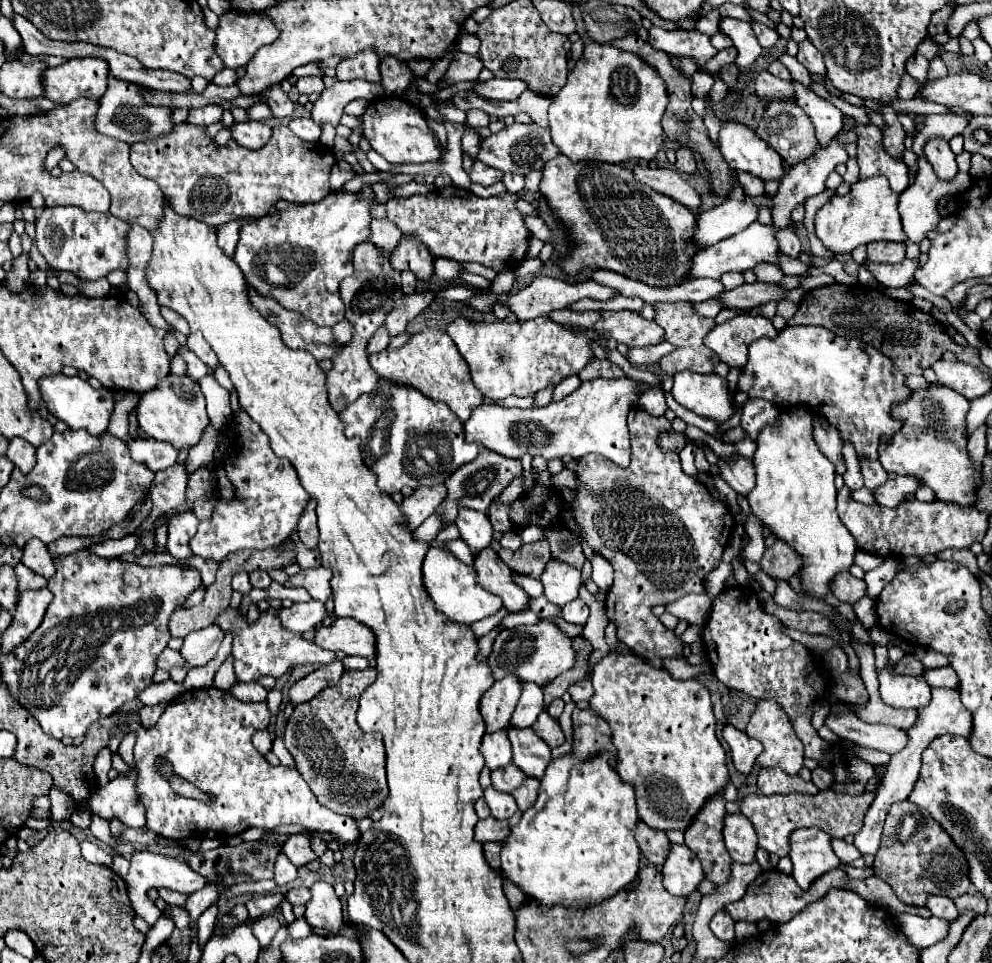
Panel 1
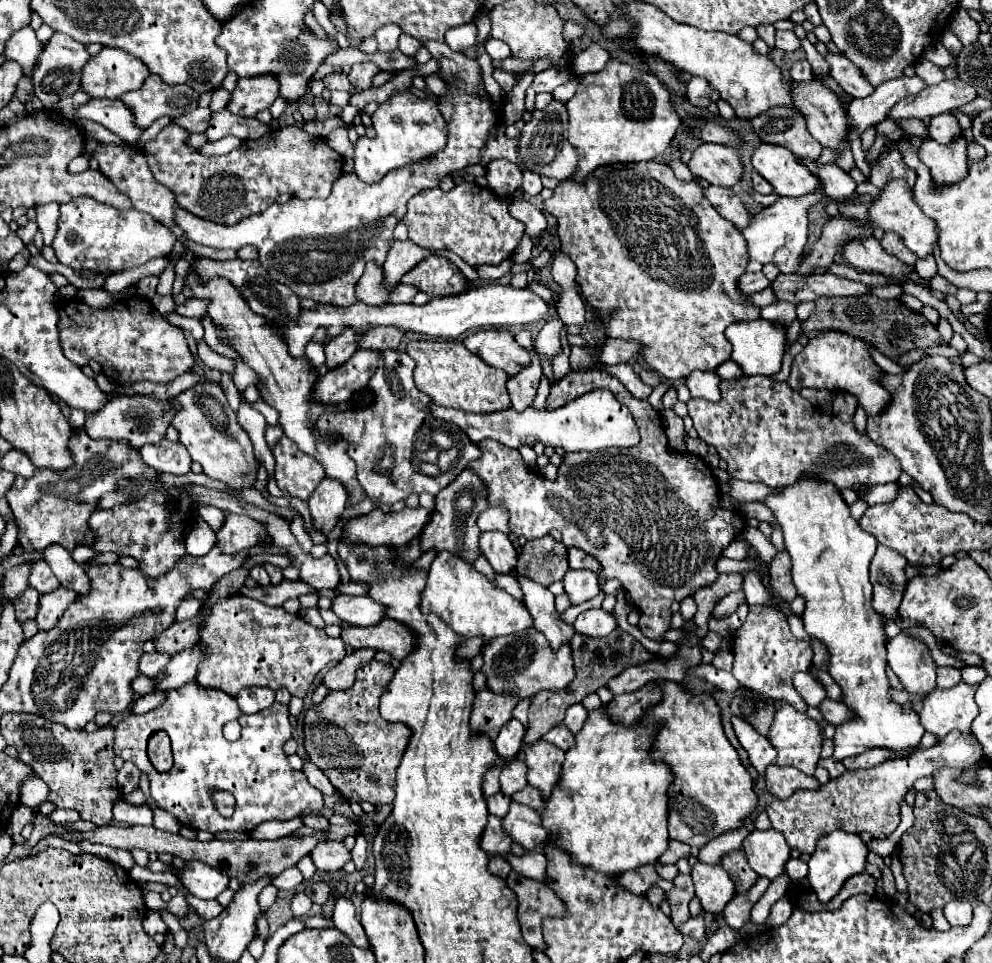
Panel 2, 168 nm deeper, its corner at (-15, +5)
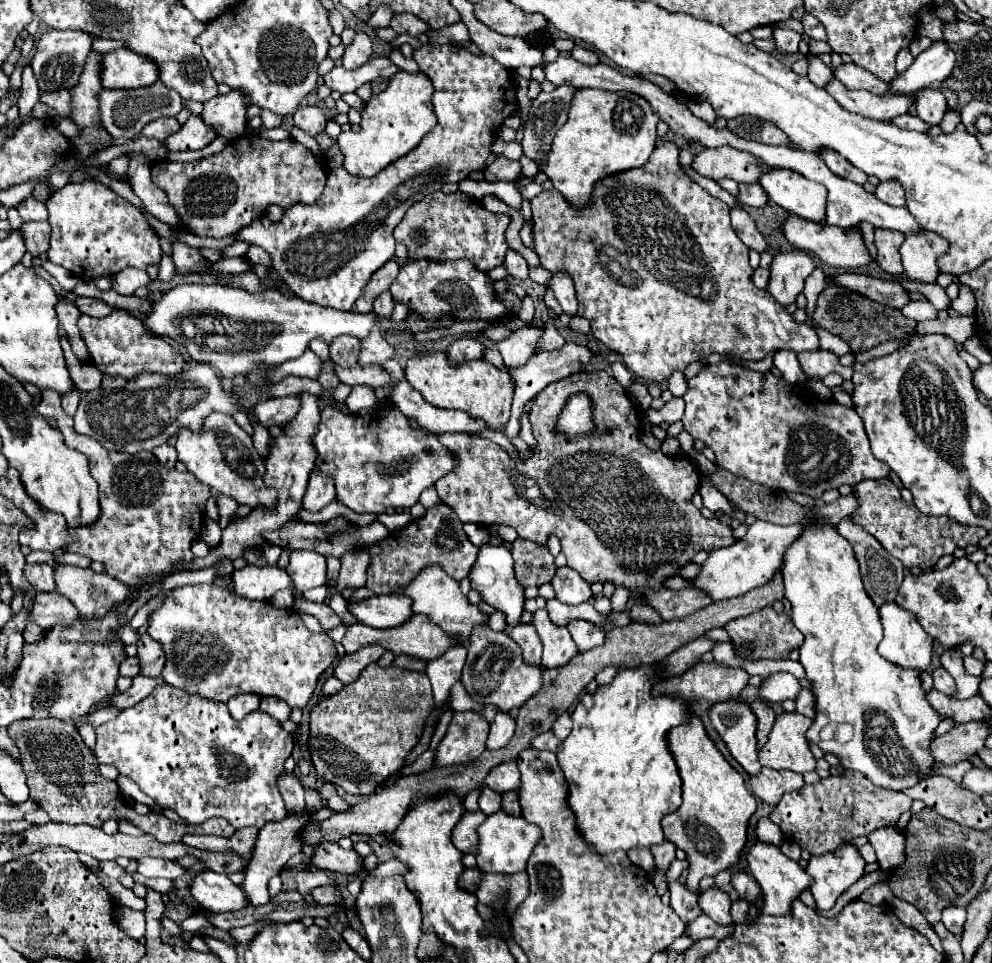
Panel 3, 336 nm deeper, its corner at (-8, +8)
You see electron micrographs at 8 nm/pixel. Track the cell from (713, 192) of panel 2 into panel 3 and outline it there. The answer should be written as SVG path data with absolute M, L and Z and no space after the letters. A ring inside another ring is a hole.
M732 207L730 217L732 217L732 227L734 227L736 235L742 239L744 245L748 245L748 249L754 249L758 253L768 249L766 239L756 229L756 223L754 223L752 215L744 207Z

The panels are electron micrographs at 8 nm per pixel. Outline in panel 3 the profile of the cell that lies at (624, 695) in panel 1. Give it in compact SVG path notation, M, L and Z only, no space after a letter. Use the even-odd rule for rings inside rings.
M694 711L688 723L666 733L666 741L682 777L682 805L662 819L662 829L668 841L686 851L690 861L686 889L696 893L704 875L716 875L738 861L746 843L748 819L756 811L756 799L748 791L744 777L724 759L716 743L708 737Z

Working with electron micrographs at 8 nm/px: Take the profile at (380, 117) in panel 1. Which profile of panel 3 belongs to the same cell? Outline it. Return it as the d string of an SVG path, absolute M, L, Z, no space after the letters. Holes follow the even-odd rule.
M398 71L390 79L388 87L382 93L374 95L362 109L360 129L340 133L338 143L340 143L340 151L344 153L344 169L358 177L374 177L386 165L406 155L414 147L418 147L422 137L428 135L438 125L430 101L432 93L434 93L434 85L424 73L410 75Z

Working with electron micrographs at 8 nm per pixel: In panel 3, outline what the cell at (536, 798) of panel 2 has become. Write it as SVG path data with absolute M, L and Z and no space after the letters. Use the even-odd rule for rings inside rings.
M508 791L502 795L502 809L514 817L518 817L522 813L522 807L518 803L518 793L516 791Z

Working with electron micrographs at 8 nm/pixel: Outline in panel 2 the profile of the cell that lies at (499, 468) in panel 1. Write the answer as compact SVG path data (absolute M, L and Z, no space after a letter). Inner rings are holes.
M463 470L447 488L443 488L437 494L437 502L435 502L435 514L431 512L429 522L425 524L425 528L421 530L419 536L419 546L421 552L427 550L435 550L435 552L451 552L467 562L475 562L481 556L481 548L479 548L479 534L481 530L475 526L475 518L487 510L487 500L485 500L485 484L479 480L479 476L471 470Z

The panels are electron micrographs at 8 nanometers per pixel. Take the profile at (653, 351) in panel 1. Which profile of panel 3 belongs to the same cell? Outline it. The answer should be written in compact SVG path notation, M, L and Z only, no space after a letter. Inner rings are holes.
M566 343L562 349L542 351L542 353L538 353L538 355L532 355L530 361L528 361L526 365L518 367L518 369L508 369L510 375L512 375L514 381L516 381L516 391L514 391L511 416L504 428L506 437L513 440L518 436L521 413L523 413L526 403L528 403L530 399L534 399L534 395L538 395L546 385L550 385L550 383L554 383L554 381L560 381L560 379L564 379L564 377L580 371L582 365L586 365L592 357L594 357L594 351L592 351L592 349L588 349L588 347L584 347L584 345L576 345L576 343Z

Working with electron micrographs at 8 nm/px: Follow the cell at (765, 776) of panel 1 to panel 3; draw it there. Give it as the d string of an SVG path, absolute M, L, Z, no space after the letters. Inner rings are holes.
M764 767L758 775L748 781L750 791L768 805L776 805L784 793L798 791L804 787L804 777L794 771L776 771Z

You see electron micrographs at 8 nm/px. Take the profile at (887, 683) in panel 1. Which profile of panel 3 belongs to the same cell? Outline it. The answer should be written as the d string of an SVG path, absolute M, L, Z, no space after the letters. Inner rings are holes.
M888 603L888 605L880 607L880 619L884 625L884 639L878 645L878 653L902 669L926 671L930 667L930 651L932 651L934 639L920 627L916 617L912 617L912 613L900 609L896 603Z

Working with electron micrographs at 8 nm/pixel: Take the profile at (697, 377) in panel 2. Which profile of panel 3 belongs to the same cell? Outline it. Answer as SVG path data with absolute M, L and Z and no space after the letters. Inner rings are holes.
M672 373L670 381L668 381L668 389L672 391L674 397L682 397L688 391L688 381L686 381L684 373Z

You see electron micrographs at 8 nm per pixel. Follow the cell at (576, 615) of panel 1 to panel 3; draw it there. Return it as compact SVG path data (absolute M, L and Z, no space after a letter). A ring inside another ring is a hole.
M574 619L568 623L568 631L574 639L574 643L578 645L578 649L592 649L596 645L602 645L606 633L600 625L586 621L586 619Z

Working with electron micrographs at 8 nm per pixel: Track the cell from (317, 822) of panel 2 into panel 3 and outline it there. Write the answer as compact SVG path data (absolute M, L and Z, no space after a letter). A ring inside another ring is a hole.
M284 775L280 777L280 793L284 797L284 803L286 803L286 809L290 813L302 813L306 811L306 803L304 803L304 789L298 781L296 775Z

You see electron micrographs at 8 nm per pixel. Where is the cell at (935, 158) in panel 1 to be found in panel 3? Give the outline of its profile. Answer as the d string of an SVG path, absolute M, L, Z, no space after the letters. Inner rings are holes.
M924 89L916 93L916 111L918 111L918 117L928 125L940 125L940 119L948 111L946 99L936 89Z

